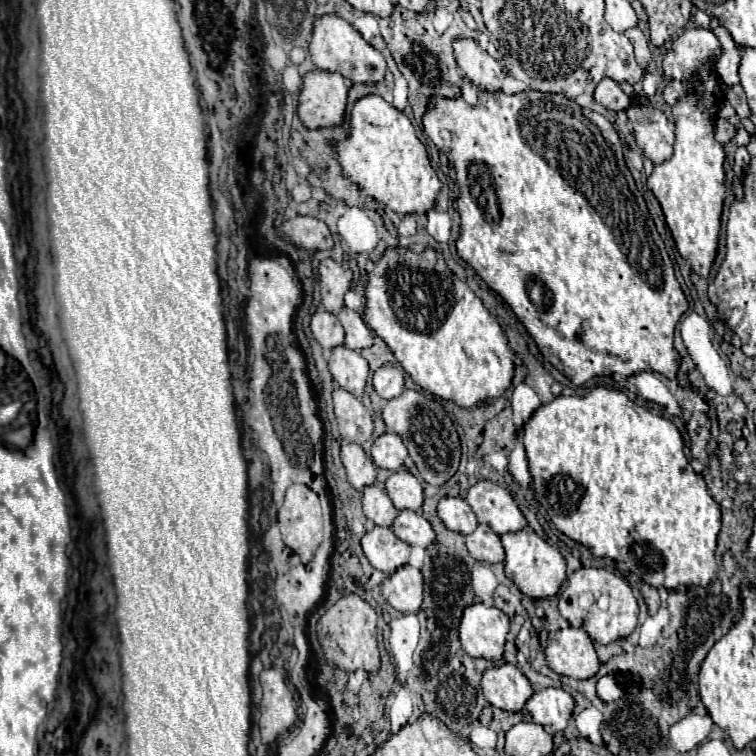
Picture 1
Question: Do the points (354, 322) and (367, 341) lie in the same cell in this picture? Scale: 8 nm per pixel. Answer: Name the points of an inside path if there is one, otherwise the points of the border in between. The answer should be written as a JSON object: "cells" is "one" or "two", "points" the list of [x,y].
{"cells":"one","points":[[360,334]]}

